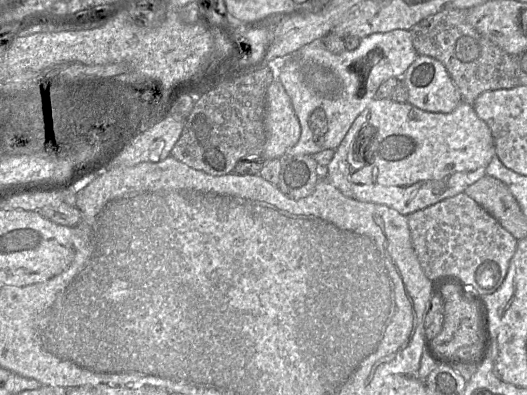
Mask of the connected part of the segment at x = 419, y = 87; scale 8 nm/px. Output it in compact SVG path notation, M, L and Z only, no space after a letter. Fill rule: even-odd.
M419 55L401 78L408 89L408 103L427 112L450 113L460 103L460 93L444 65Z

